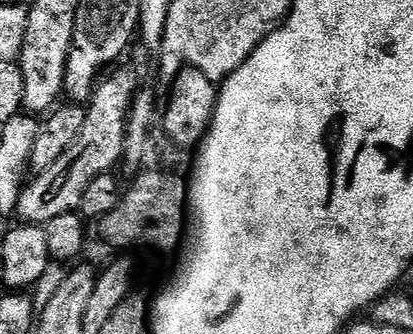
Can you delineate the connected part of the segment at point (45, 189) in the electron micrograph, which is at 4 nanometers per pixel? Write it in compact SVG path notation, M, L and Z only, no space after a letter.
M115 69L97 84L91 101L87 102L86 123L82 123L78 139L74 139L72 146L62 155L62 159L58 159L58 163L54 163L54 167L45 173L35 174L31 178L33 181L21 191L16 201L16 213L21 222L46 227L50 219L58 219L58 215L77 212L82 195L86 195L86 187L90 187L98 175L111 173L117 168L116 164L121 164L128 113L136 99L138 86L134 70Z

